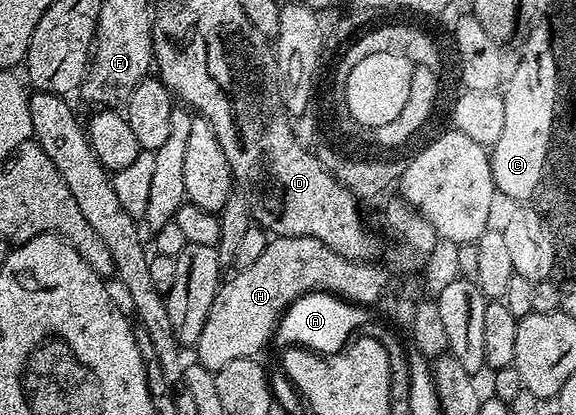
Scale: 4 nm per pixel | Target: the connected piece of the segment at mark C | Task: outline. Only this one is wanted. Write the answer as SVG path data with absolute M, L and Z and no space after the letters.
M540 25L531 27L533 29L522 46L518 63L515 66L513 63L512 73L505 79L501 91L504 128L500 131L500 140L496 140L489 151L494 189L501 197L502 194L506 198L530 198L533 194L535 197L548 169L552 145L550 137L554 134L554 121L556 124L554 74L560 69L560 58L553 36Z

